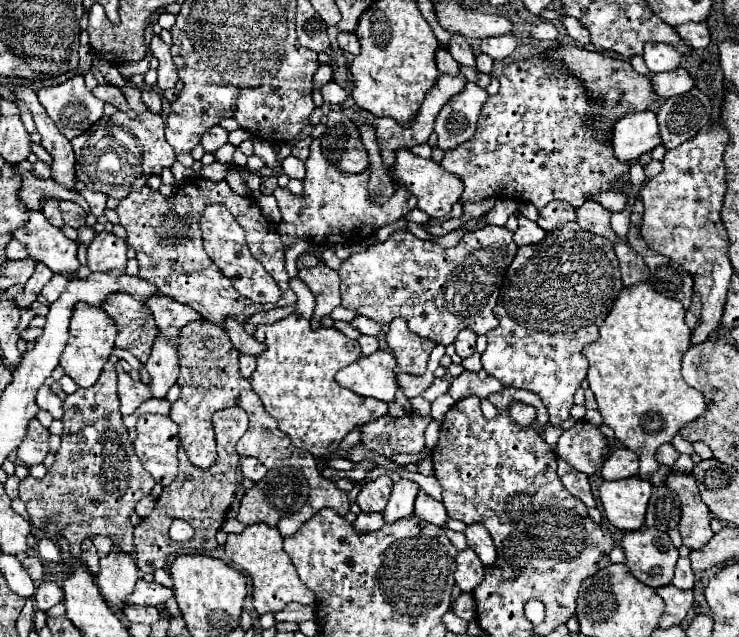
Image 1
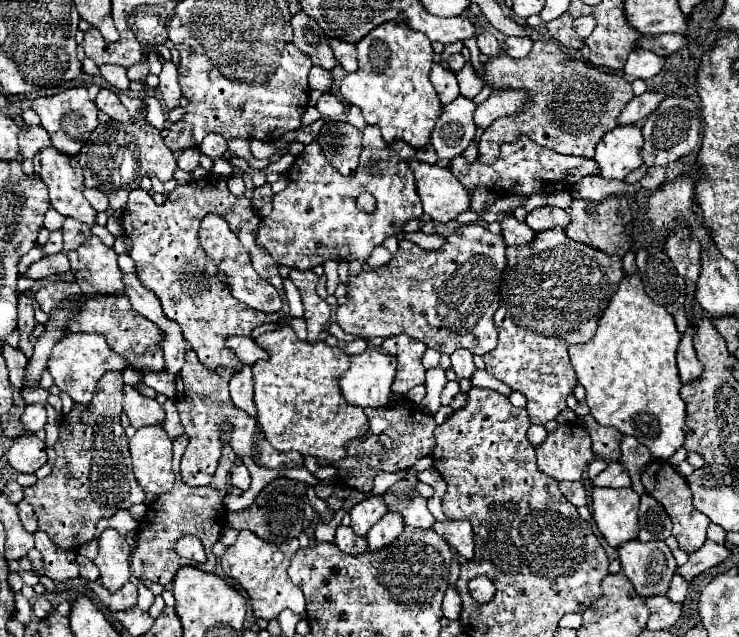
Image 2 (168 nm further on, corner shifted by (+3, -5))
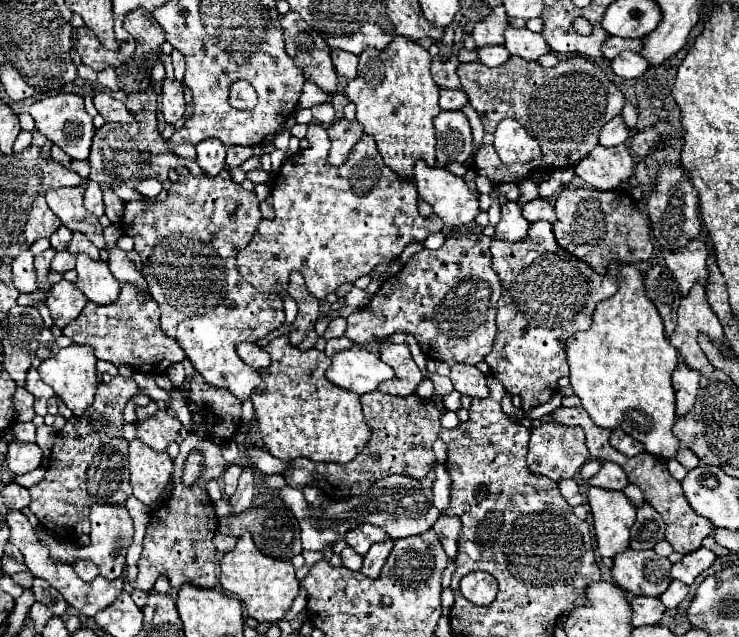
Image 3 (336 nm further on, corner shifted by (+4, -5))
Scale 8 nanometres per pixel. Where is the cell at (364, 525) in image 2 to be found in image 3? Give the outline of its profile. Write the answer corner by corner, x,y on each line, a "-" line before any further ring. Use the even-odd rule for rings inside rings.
364,523
364,525
348,531
348,535
346,535
346,543
360,555
366,555
370,545
384,541
384,539
388,539
386,531
380,527
372,527
370,523

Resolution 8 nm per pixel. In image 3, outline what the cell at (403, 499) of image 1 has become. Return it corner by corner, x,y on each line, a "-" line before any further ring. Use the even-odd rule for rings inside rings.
388,537
384,543
374,543
374,545
370,547
368,555
364,555
364,565
362,565
362,569
360,569
366,577
376,579
376,577
380,575
380,569
382,569
382,565
384,565
386,557
388,557
390,551
392,551
392,543
394,543
394,541

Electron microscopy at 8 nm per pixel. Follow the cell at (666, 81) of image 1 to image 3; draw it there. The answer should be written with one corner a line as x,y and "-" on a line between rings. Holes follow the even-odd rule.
618,115
616,119
610,119
604,127
602,127
602,133
600,133
600,145
604,147
612,147
612,145
620,145
624,143
626,139
630,137
630,129
628,125
624,123
624,117

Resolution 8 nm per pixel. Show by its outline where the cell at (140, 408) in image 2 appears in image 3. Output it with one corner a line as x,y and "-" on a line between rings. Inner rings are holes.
160,409
154,415
142,421
136,421
136,437
156,451
166,451
168,443
176,439
180,429
182,429
182,423

